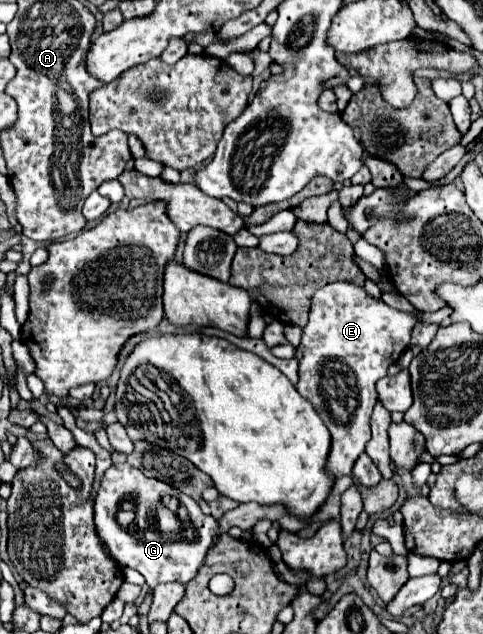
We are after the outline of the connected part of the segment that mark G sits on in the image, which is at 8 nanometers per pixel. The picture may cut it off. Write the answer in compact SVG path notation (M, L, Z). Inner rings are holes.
M112 464L104 472L94 504L94 524L98 536L108 544L112 556L124 566L138 570L150 588L156 588L162 582L188 584L194 580L198 570L206 564L206 554L214 534L218 534L218 520L214 516L204 516L198 504L192 504L192 516L188 516L192 520L184 520L182 526L180 518L176 516L176 522L172 524L174 512L166 508L164 496L176 496L176 490L164 482L144 476L130 464ZM126 500L134 502L136 518L128 528L122 528L116 522L116 512ZM206 520L208 524L204 524Z

